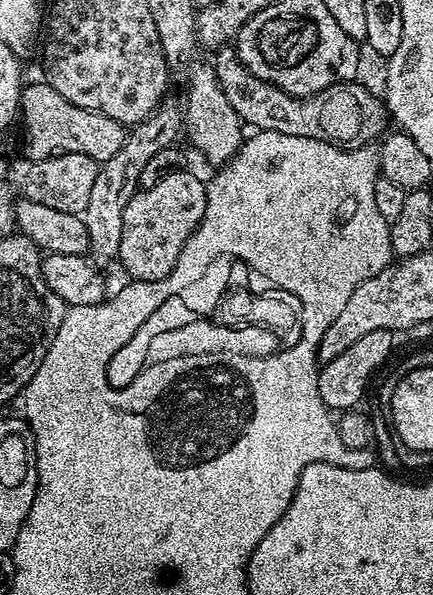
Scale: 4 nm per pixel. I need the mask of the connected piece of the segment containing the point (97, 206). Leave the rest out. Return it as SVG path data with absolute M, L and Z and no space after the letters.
M171 97L161 99L159 107L147 119L127 132L118 153L99 164L100 172L98 177L94 177L90 201L82 216L88 234L87 254L97 268L104 269L111 259L113 262L119 256L124 232L124 210L126 205L130 205L130 197L134 197L140 187L142 168L150 162L154 153L158 153L158 149L166 149L177 142L176 134L181 134L183 121L181 104L177 100L175 103Z

